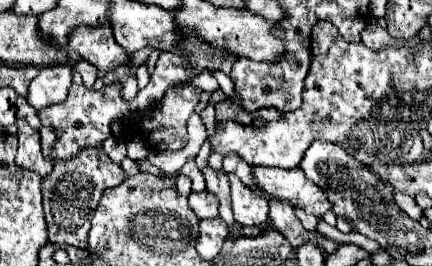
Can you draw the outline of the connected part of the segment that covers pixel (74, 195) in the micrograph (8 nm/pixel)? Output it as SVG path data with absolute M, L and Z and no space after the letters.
M83 149L75 161L57 161L53 171L41 181L49 241L83 249L83 245L87 245L87 233L91 227L89 213L95 211L103 189L121 185L121 181L125 181L121 167L113 163L103 149Z

